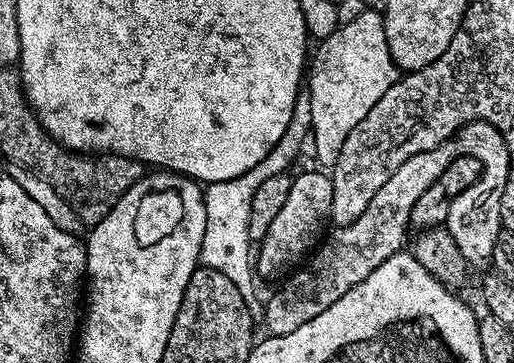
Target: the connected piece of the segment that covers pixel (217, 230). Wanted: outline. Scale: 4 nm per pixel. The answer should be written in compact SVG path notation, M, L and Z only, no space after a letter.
M300 95L295 100L293 115L285 127L285 133L281 135L281 139L277 139L269 155L265 155L265 159L257 163L257 167L233 179L210 182L203 189L207 218L205 219L205 239L201 239L201 251L199 252L202 268L221 271L221 275L226 275L232 281L233 287L241 291L252 318L255 319L262 318L265 305L261 297L259 301L258 295L255 294L257 277L253 272L253 243L249 239L249 203L253 203L253 195L257 187L265 183L265 179L270 179L272 175L278 173L288 172L292 168L291 161L300 160L301 139L305 139L311 132L310 99L307 95Z

